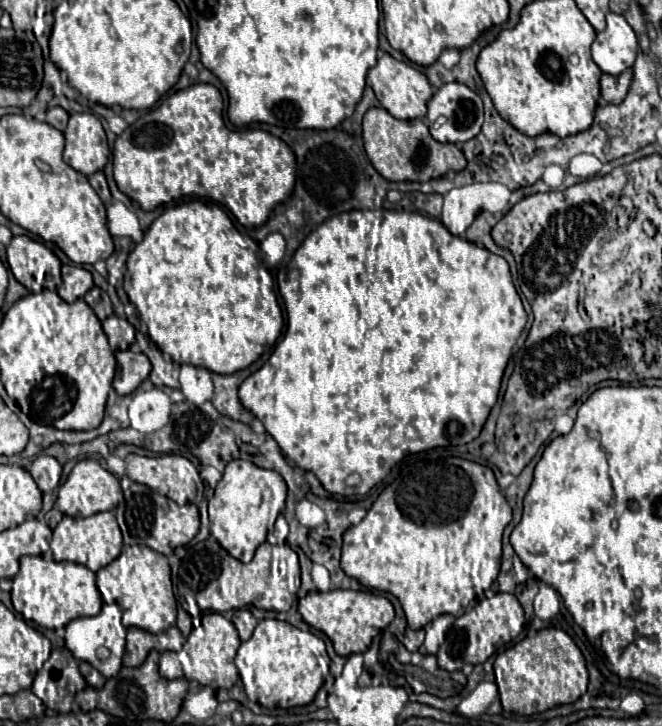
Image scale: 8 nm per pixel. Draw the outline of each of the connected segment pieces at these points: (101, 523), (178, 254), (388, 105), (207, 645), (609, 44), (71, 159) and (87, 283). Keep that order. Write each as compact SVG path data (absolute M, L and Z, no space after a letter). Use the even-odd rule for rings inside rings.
M100 512L90 518L72 518L64 516L58 526L54 528L54 538L50 542L50 548L54 552L54 560L70 560L84 564L92 572L100 570L102 566L110 564L114 558L118 558L122 550L122 534L118 528L118 522L112 512Z
M190 200L168 208L130 252L126 266L124 290L148 326L150 340L178 364L234 374L268 352L282 332L282 308L274 294L274 279L260 264L258 244L250 236L242 236L218 204L208 206L202 200Z
M382 54L378 58L378 64L374 68L370 68L368 72L368 82L376 94L376 98L380 100L380 104L394 116L400 120L412 120L412 118L424 118L426 116L426 102L432 98L434 90L430 80L426 78L426 74L422 74L420 70L392 58L390 54Z
M218 612L204 614L200 620L200 628L192 630L186 644L179 652L166 651L160 656L160 674L168 680L185 678L188 681L200 682L202 686L230 688L238 682L238 670L234 666L236 650L240 646L238 632L230 620L226 620Z
M608 12L606 30L596 34L592 44L592 60L596 66L610 76L618 76L632 68L638 52L638 40L624 16Z
M88 112L70 114L68 128L64 132L64 162L84 176L102 170L108 162L108 142L102 122Z
M62 266L62 286L58 288L58 296L66 302L76 302L84 298L84 294L94 286L92 274L82 266Z

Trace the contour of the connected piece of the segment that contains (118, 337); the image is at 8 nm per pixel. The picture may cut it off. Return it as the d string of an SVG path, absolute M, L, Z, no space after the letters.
M112 314L102 322L102 328L110 340L112 350L126 350L134 342L134 328L126 318Z

